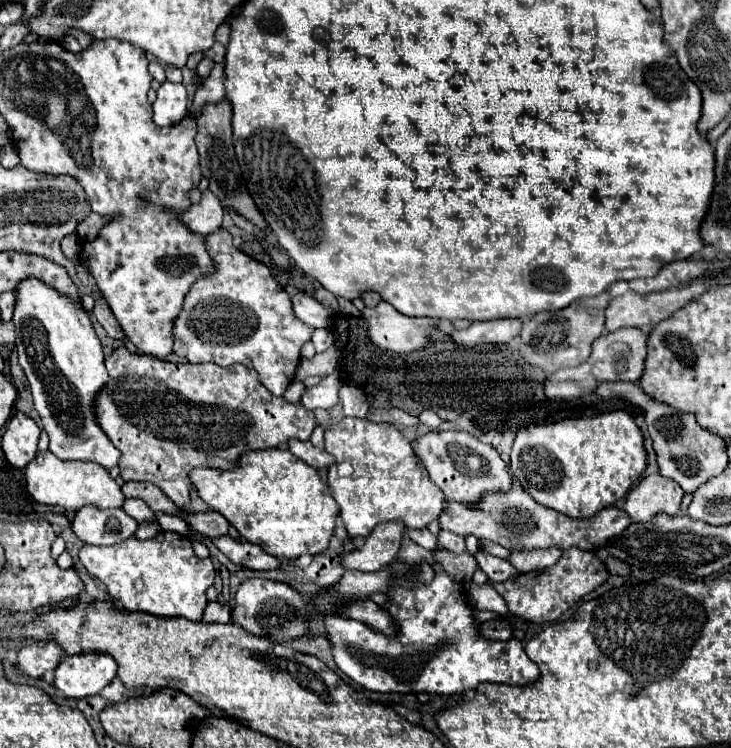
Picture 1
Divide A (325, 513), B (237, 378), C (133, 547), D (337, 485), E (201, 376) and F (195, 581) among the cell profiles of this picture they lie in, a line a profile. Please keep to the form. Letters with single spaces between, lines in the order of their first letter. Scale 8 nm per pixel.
A
B E
C F
D

